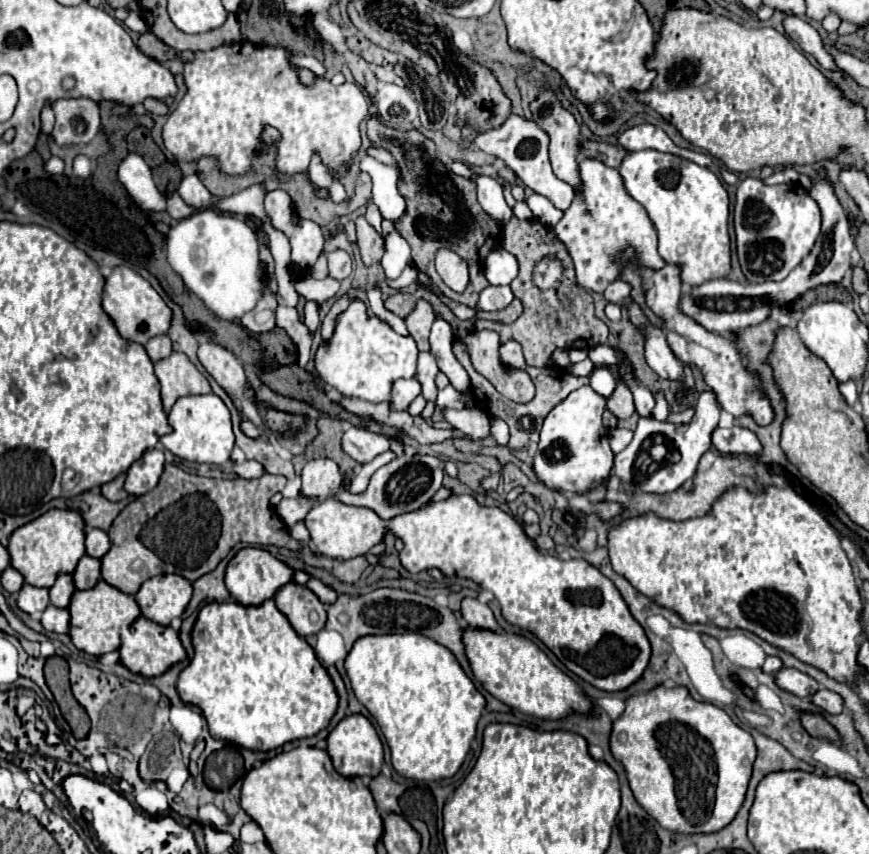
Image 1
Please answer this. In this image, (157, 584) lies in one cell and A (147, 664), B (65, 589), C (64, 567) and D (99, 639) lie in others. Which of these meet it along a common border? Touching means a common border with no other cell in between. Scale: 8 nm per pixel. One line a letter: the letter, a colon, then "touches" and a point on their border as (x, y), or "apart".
A: touches (154, 621)
B: apart
C: apart
D: touches (137, 604)

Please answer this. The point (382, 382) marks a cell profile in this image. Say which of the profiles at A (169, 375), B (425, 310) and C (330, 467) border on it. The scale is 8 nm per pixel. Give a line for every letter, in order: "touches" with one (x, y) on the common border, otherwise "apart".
A: apart
B: touches (414, 341)
C: apart

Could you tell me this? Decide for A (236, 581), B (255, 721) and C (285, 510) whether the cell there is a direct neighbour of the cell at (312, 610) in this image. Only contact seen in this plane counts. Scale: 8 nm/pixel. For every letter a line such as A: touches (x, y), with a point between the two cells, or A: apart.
A: touches (279, 587)
B: touches (287, 619)
C: apart

